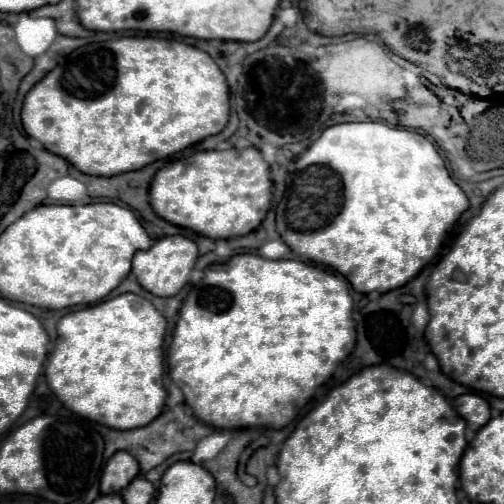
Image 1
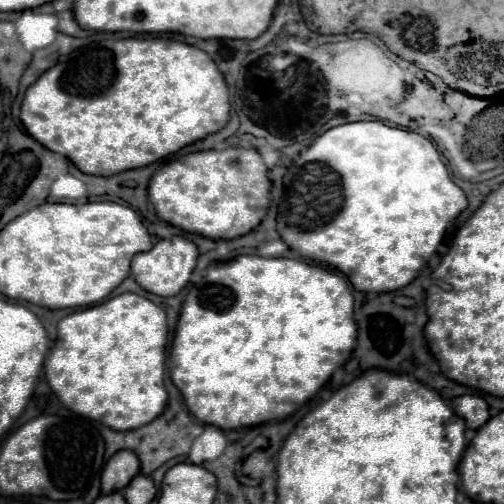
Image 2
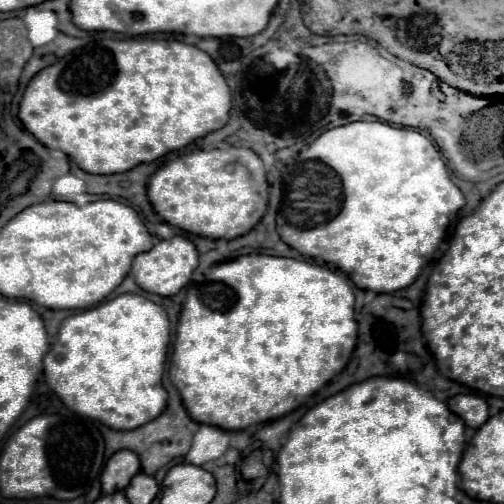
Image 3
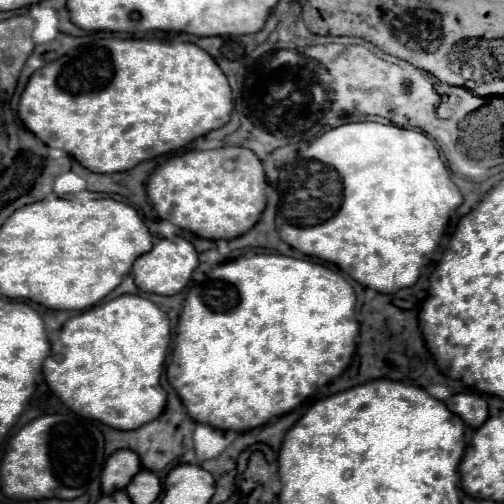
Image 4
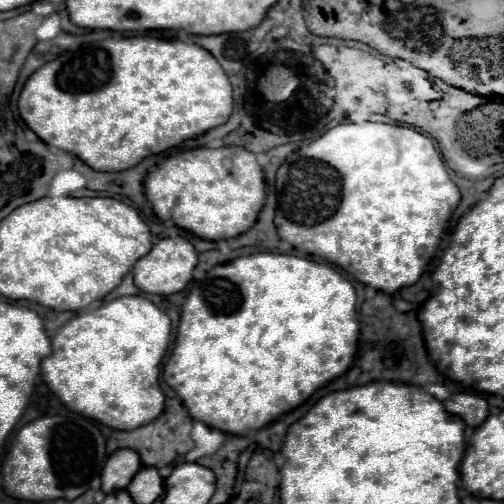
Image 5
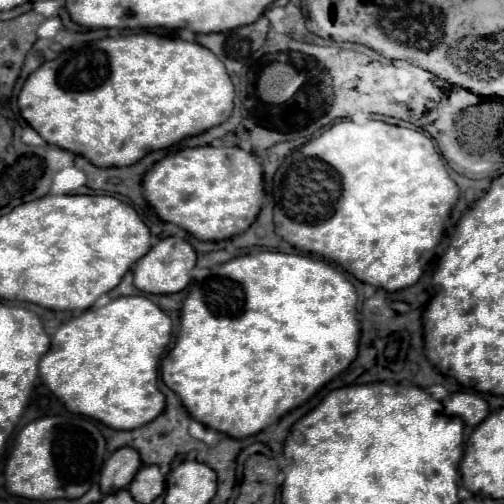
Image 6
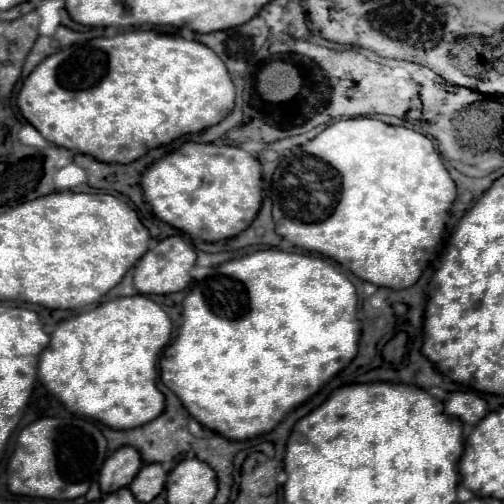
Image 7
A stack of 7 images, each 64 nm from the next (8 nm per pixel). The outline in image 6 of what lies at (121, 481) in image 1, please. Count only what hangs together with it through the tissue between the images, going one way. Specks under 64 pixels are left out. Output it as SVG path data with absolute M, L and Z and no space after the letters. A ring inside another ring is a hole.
M134 448L116 450L104 464L104 472L100 478L102 494L112 494L120 488L126 488L134 474L140 470L140 454Z

